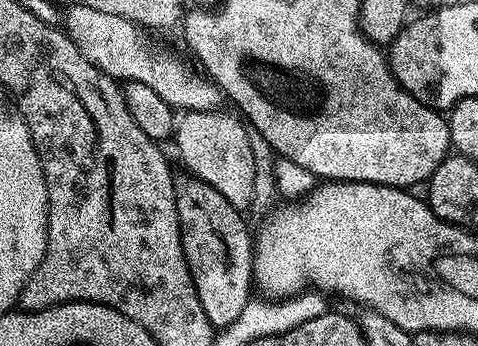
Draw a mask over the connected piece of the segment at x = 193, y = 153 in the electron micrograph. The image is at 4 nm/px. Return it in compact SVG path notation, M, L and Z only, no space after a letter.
M224 108L185 111L177 121L174 143L191 175L208 182L224 194L230 204L242 208L255 197L254 158L246 136L245 121L237 113L230 112Z

